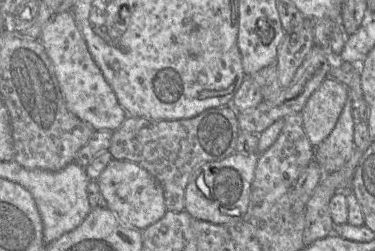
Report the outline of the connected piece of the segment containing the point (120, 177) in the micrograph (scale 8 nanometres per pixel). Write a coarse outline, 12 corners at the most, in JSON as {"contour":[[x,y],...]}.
{"contour":[[113,158],[97,183],[107,208],[143,231],[167,212],[161,184]]}

